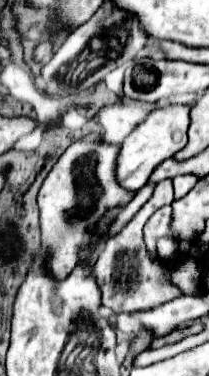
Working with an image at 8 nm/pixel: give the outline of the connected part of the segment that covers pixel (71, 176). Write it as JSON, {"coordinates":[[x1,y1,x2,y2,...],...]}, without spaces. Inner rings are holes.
{"coordinates":[[77,139,67,147,67,151,57,159,49,175,39,189,39,213,41,213,41,239,45,247,51,247,51,259,47,259,47,271,55,279,65,279,71,267,79,263,79,247,87,243,95,219,107,211,107,207,123,207,139,191,123,191,115,183,115,159,119,157,121,145,105,143,97,139]]}

